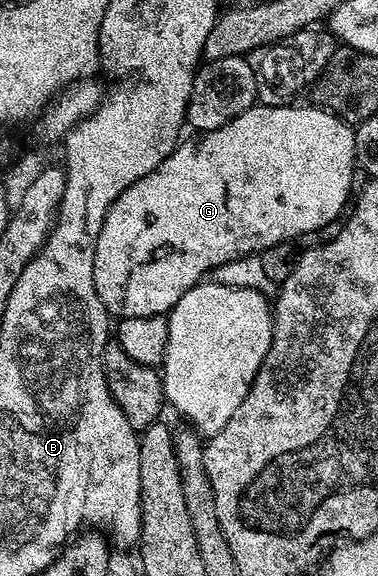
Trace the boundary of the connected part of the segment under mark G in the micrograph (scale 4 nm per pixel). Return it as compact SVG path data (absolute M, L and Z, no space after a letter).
M253 106L247 108L242 114L238 114L238 118L226 122L226 126L222 126L218 130L199 133L199 135L195 137L197 140L186 141L187 139L185 139L183 142L177 143L176 149L174 149L174 151L172 151L172 153L170 153L170 155L167 156L154 171L150 174L146 174L144 178L138 178L138 182L134 182L129 188L122 190L122 194L118 194L118 198L110 206L110 210L102 222L102 230L98 234L98 246L94 250L94 286L96 287L98 298L103 302L105 310L108 311L109 317L142 318L143 316L163 316L172 311L172 307L176 305L178 298L182 298L182 294L186 294L186 290L190 290L194 285L201 283L201 281L205 279L206 274L211 273L213 268L222 266L222 262L234 262L243 256L262 253L278 242L282 242L283 240L295 241L297 236L301 236L307 232L318 232L322 226L326 226L330 222L341 219L342 213L349 207L350 197L353 195L352 168L354 172L354 169L357 167L356 133L347 123L345 123L345 121L341 120L339 116L334 115L332 112L325 112L323 108L317 108L315 106L309 106L309 108L296 107L297 106L289 106L287 108L266 108L263 106Z

